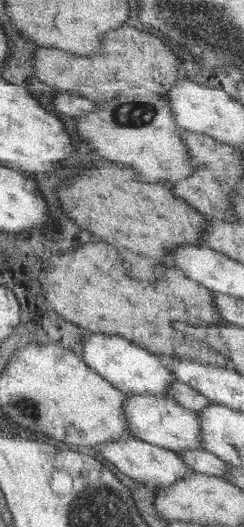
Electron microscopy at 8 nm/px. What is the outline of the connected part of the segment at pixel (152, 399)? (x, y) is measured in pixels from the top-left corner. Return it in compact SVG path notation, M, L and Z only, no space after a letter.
M127 395L125 414L127 414L132 434L138 439L176 453L185 449L203 449L201 446L203 426L201 426L199 412L181 406L171 396Z

